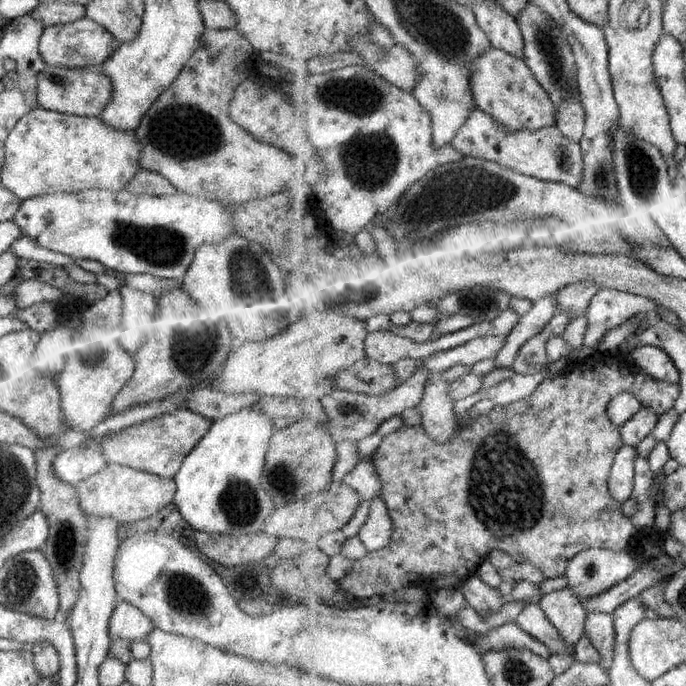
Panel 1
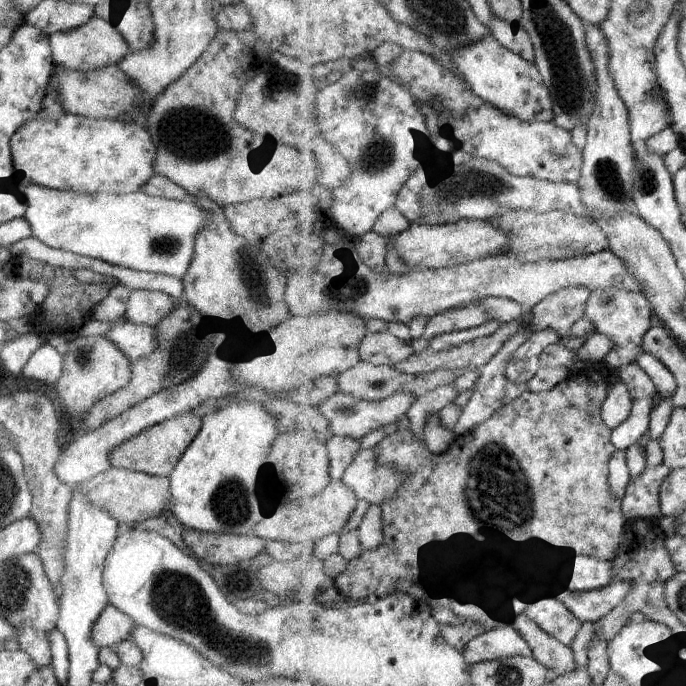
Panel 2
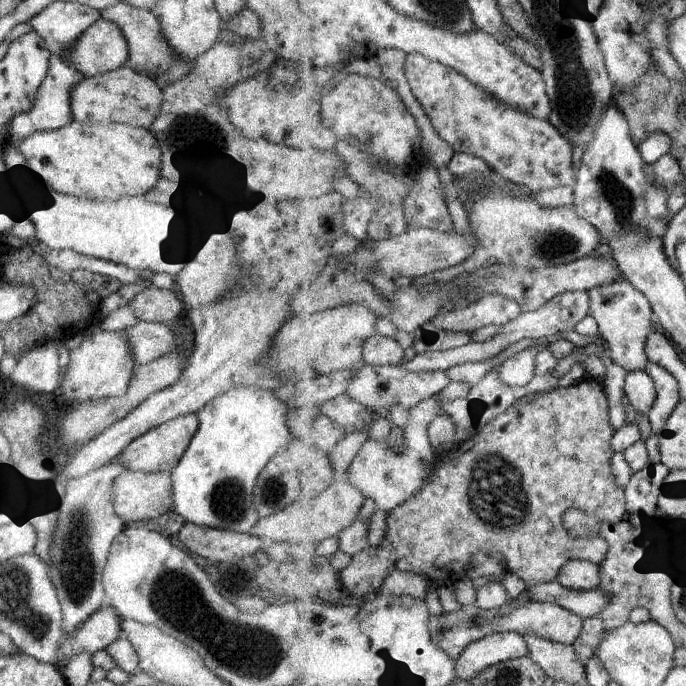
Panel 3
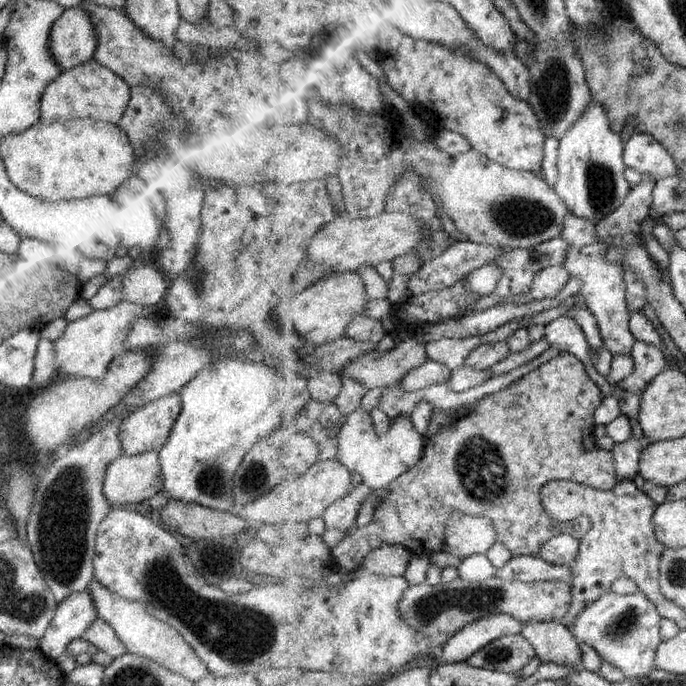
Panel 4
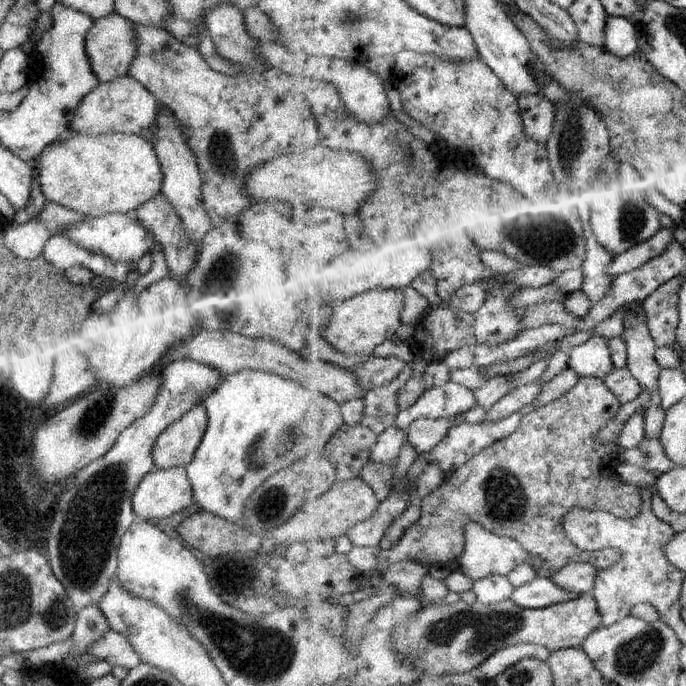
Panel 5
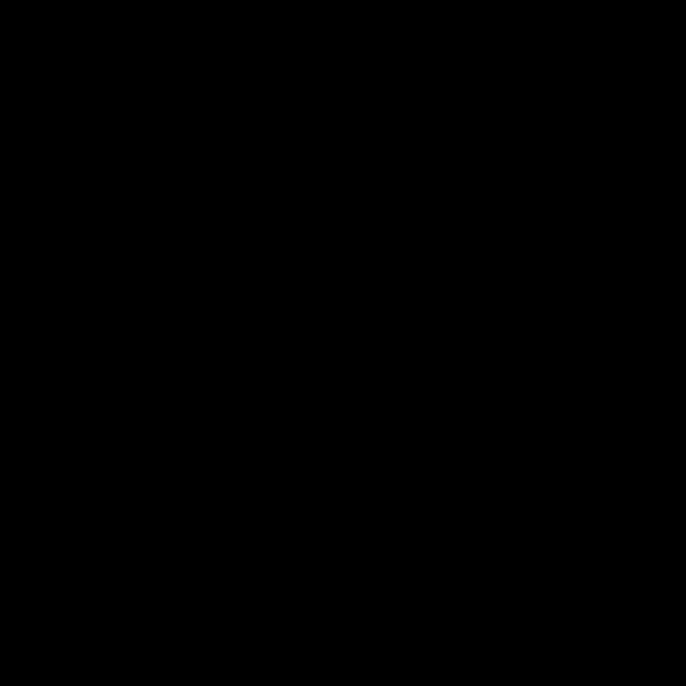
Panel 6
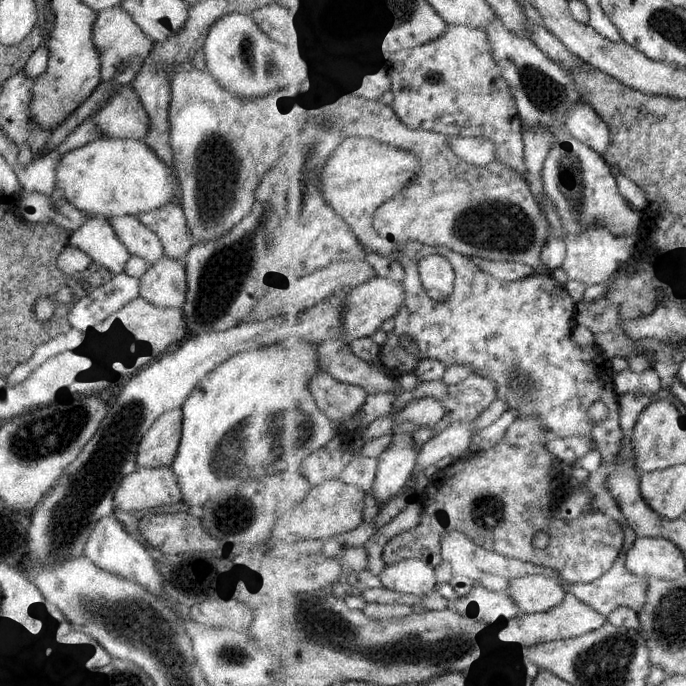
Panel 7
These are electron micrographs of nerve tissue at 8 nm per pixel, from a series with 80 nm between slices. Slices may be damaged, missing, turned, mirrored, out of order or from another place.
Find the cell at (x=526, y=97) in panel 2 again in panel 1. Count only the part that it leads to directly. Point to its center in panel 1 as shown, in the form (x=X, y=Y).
(x=503, y=86)

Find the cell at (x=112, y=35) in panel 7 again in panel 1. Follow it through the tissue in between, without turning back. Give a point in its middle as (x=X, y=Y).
(x=83, y=43)

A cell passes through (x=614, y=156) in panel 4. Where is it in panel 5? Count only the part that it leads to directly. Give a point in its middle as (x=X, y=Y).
(x=622, y=217)

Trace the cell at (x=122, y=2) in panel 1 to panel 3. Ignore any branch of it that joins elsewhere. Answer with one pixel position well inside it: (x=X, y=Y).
(x=149, y=52)

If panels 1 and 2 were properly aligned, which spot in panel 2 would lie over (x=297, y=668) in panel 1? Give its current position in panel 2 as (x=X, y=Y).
(x=290, y=670)

